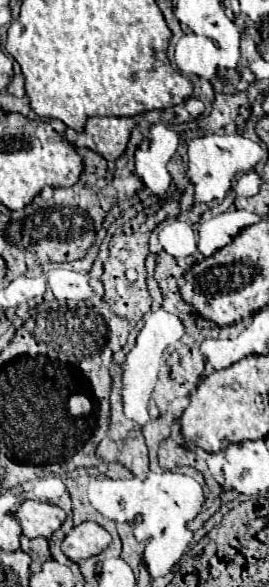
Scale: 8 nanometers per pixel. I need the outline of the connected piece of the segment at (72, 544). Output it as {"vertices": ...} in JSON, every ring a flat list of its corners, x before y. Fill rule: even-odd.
{"vertices":[[86,521,80,523,72,529,72,533,68,533,62,541,62,551,70,561,82,561,82,559,90,559,102,551,106,551,106,547,110,545,110,533,100,527,98,523]]}

